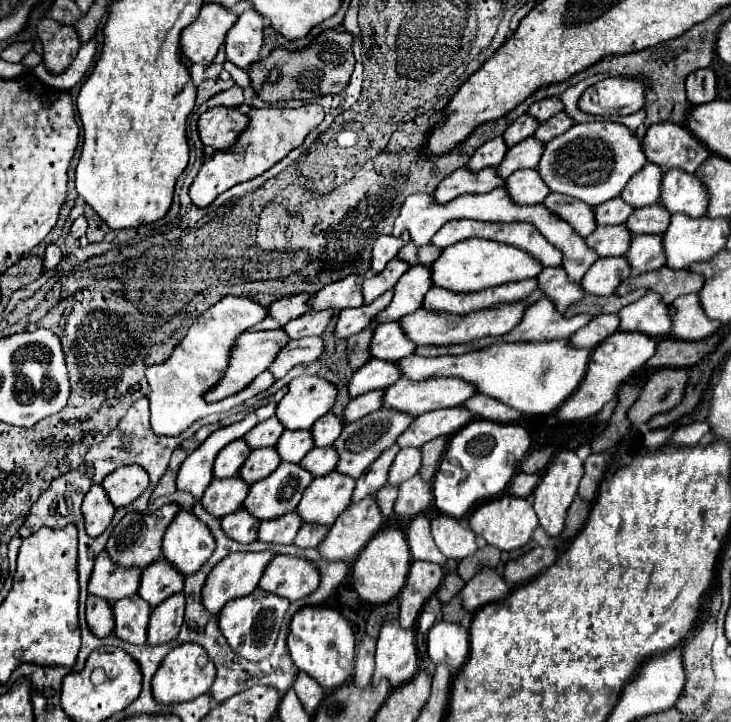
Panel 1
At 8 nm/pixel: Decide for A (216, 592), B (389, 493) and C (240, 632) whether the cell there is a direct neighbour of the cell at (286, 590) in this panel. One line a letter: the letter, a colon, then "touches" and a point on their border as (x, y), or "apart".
A: touches (263, 571)
B: apart
C: touches (274, 594)

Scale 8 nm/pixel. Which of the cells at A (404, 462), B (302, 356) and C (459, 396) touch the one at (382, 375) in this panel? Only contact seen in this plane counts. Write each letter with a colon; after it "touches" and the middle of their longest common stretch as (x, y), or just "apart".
A: apart
B: apart
C: touches (391, 384)

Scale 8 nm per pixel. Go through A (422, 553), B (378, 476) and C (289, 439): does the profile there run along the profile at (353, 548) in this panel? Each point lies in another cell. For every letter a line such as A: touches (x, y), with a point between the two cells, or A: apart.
A: apart
B: touches (363, 499)
C: apart

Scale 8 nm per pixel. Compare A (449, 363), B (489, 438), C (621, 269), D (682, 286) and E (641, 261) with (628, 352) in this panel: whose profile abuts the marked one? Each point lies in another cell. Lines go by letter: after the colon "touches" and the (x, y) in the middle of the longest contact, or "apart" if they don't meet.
A: touches (579, 383)
B: apart
C: apart
D: apart
E: apart

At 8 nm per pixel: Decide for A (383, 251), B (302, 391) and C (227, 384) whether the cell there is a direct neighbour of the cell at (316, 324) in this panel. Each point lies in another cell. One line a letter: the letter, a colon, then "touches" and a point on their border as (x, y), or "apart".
A: apart
B: apart
C: touches (284, 333)

